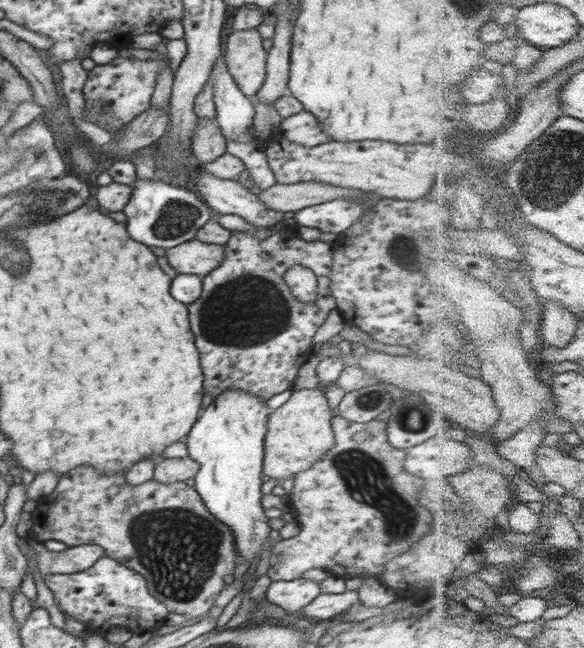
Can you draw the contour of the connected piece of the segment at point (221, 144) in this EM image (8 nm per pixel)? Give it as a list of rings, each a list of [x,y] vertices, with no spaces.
[[[216,118],[198,119],[191,138],[192,159],[201,167],[206,162],[226,153],[226,138],[218,127]]]

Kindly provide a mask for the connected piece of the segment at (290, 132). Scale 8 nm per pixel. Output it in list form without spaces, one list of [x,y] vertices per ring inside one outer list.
[[[302,110],[282,120],[279,132],[289,141],[302,146],[313,147],[329,141],[329,136],[322,132],[320,124],[316,122],[311,112]]]

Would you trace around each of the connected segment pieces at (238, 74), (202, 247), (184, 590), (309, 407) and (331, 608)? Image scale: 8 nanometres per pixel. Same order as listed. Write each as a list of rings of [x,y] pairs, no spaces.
[[[258,29],[233,31],[226,40],[223,57],[239,89],[254,99],[266,78],[268,52]]]
[[[192,239],[166,249],[168,264],[178,274],[205,277],[224,262],[225,247],[222,244],[208,244]]]
[[[82,465],[82,467],[74,468],[66,473],[66,475],[62,475],[55,490],[51,494],[42,497],[40,500],[44,500],[44,502],[40,503],[44,504],[44,506],[48,506],[48,508],[46,508],[46,510],[44,510],[44,508],[36,508],[36,510],[31,513],[32,529],[25,534],[30,541],[44,542],[46,540],[56,540],[67,544],[68,547],[97,544],[103,548],[106,556],[117,560],[120,564],[145,576],[147,589],[153,598],[164,604],[169,612],[183,614],[188,620],[208,613],[209,610],[212,609],[214,601],[216,601],[216,598],[218,598],[218,595],[224,588],[224,576],[230,574],[230,571],[240,563],[239,554],[235,547],[234,534],[226,528],[226,524],[220,522],[220,520],[204,506],[198,492],[194,490],[194,487],[188,486],[185,482],[162,484],[151,479],[146,483],[133,486],[126,483],[125,472],[116,473],[114,475],[102,475],[98,473],[98,470],[94,469],[94,467]]]
[[[318,389],[292,390],[288,401],[269,414],[264,439],[263,475],[284,482],[302,470],[310,469],[335,445],[335,415],[324,392]]]
[[[355,590],[342,592],[342,594],[320,594],[308,607],[290,613],[300,617],[314,617],[320,621],[337,618],[358,603],[359,594]]]

